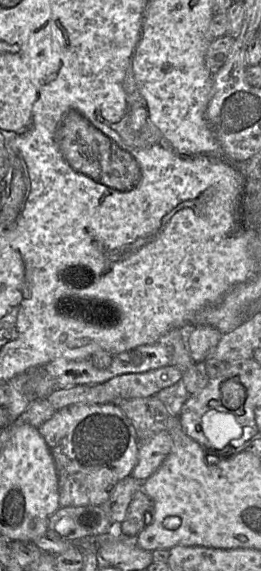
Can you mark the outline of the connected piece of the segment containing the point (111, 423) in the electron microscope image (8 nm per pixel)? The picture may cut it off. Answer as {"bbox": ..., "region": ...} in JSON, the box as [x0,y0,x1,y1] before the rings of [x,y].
{"bbox":[38,403,138,507],"region":[[[113,403],[66,406],[57,410],[38,430],[54,458],[59,504],[63,507],[102,505],[115,485],[131,475],[138,462],[136,431],[124,412]]]}

